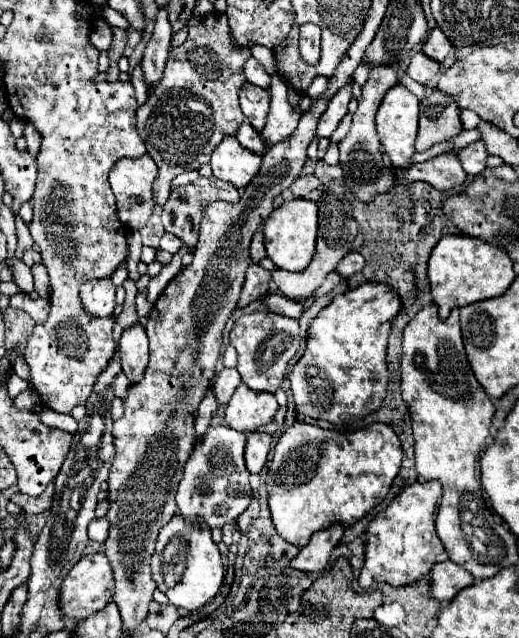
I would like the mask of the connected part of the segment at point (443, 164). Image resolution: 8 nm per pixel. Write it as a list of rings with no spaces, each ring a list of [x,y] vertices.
[[[444,153],[426,163],[418,163],[406,171],[396,171],[398,183],[412,183],[412,181],[426,181],[438,191],[450,191],[456,185],[466,183],[466,171],[456,155]]]

